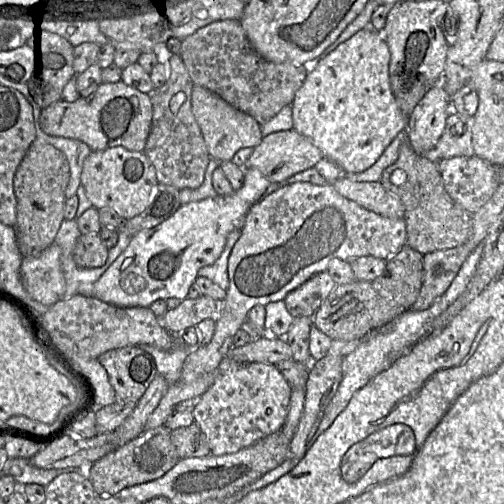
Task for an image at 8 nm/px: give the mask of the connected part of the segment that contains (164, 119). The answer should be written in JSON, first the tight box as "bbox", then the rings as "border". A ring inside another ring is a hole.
{"bbox":[143,54,211,190],"border":[[[172,54],[167,65],[167,80],[150,94],[152,126],[143,153],[156,171],[158,183],[178,190],[201,186],[211,159],[201,129],[192,112],[194,83],[179,54]]]}

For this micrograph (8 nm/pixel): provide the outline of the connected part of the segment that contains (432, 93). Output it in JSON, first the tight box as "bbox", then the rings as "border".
{"bbox":[406,85,451,155],"border":[[[442,85],[427,91],[414,108],[406,128],[408,144],[418,155],[435,147],[451,112],[451,98]]]}

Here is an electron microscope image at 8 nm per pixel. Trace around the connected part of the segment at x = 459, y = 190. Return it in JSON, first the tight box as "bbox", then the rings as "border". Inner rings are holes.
{"bbox":[437,155,499,215],"border":[[[476,155],[442,159],[437,167],[448,195],[472,215],[499,185],[496,166]]]}

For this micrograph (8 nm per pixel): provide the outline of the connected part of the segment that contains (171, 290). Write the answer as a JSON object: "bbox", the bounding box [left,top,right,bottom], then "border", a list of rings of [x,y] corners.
{"bbox":[77,168,271,307],"border":[[[244,168],[243,186],[231,195],[206,198],[183,204],[168,219],[154,228],[145,229],[134,234],[127,248],[115,259],[101,277],[93,284],[83,285],[77,294],[96,298],[118,307],[148,307],[157,299],[187,298],[189,288],[195,282],[198,271],[212,265],[221,255],[228,235],[241,228],[250,208],[264,197],[271,182],[255,168]]]}

